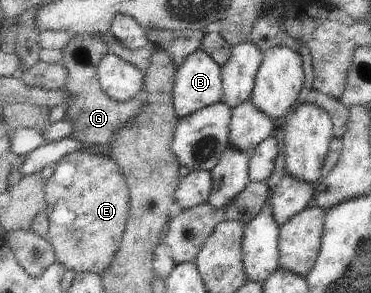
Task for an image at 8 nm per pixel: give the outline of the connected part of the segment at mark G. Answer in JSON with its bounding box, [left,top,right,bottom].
[61,32,148,145]

